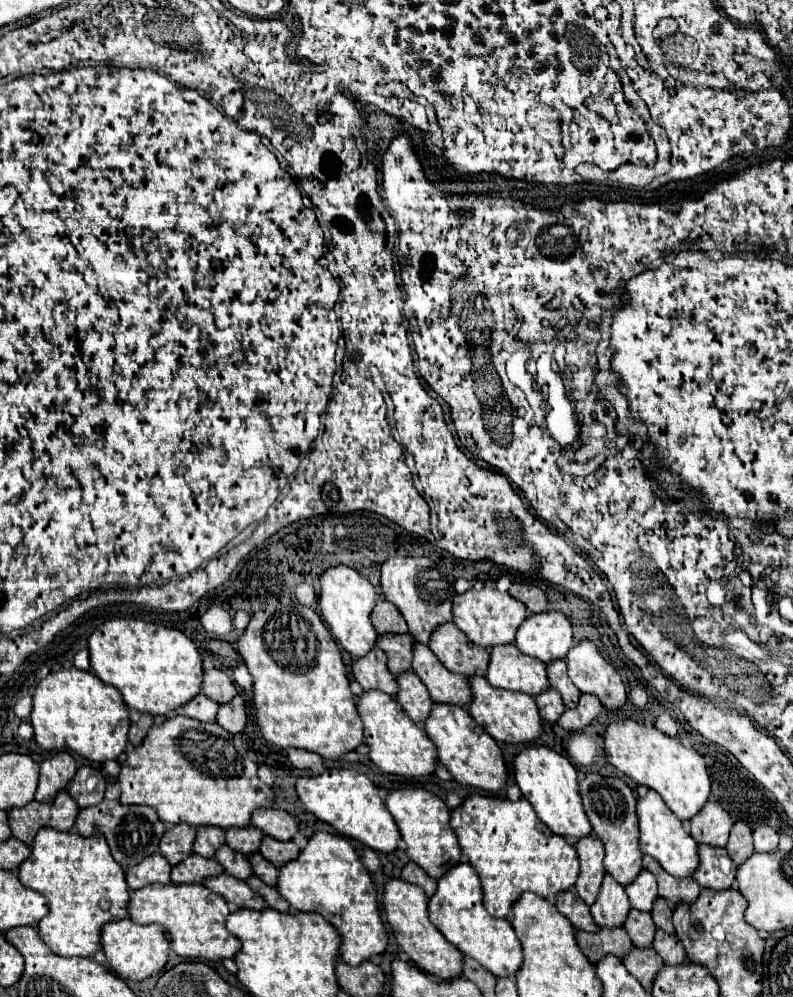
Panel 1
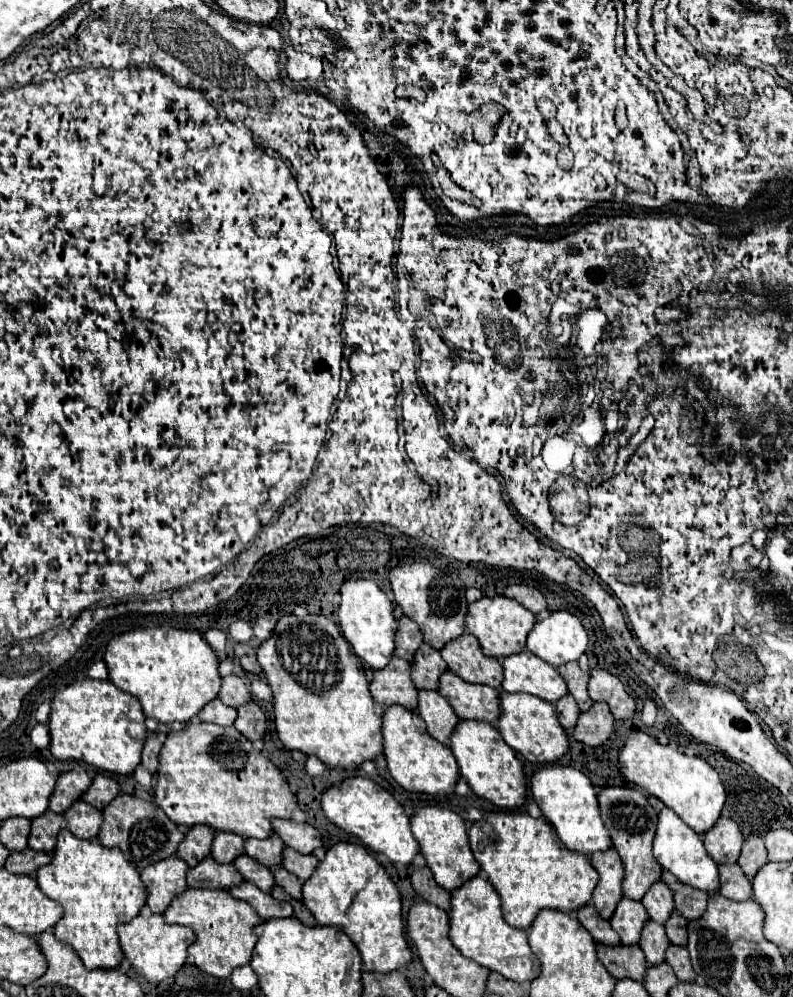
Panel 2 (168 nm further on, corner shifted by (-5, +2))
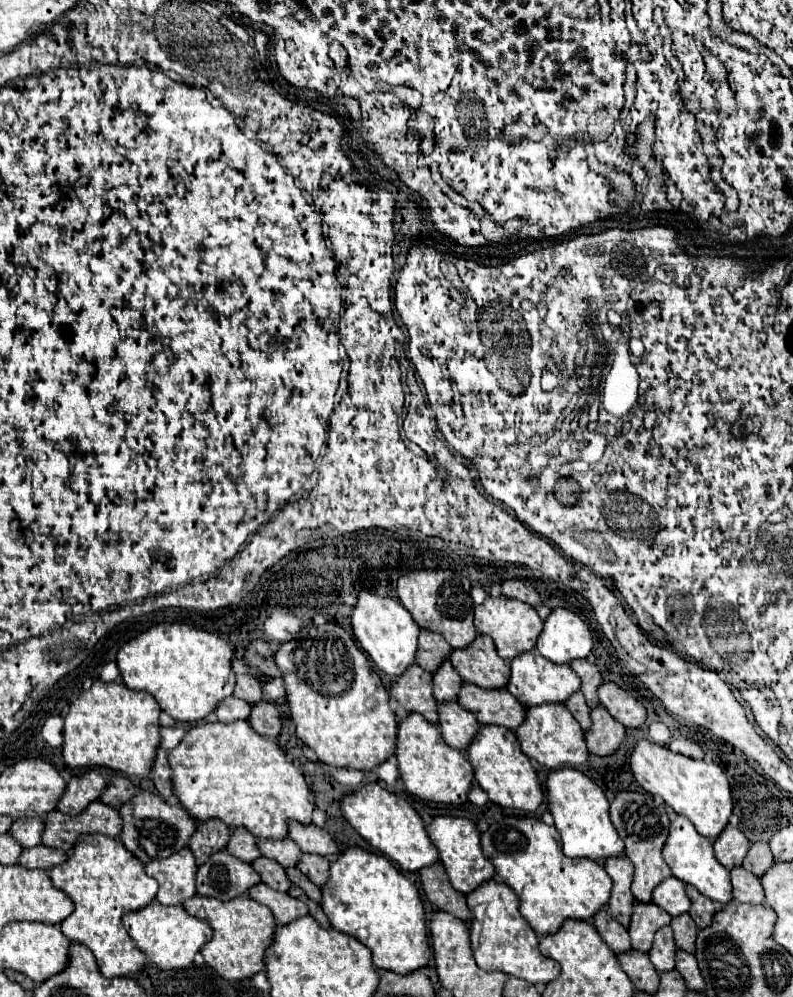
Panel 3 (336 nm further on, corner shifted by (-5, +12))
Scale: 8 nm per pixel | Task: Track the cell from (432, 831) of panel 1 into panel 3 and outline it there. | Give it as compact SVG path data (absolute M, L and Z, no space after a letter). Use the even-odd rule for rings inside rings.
M435 817L433 823L427 827L427 831L429 831L429 837L433 839L435 847L439 849L441 863L445 865L453 887L459 893L467 895L467 893L475 891L479 885L483 885L495 877L495 867L481 851L481 833L473 821L463 819L463 817Z

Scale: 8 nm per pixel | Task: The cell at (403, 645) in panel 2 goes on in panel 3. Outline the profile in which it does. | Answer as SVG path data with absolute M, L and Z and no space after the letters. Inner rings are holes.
M421 631L417 665L423 667L429 673L435 673L443 665L443 661L449 659L451 651L453 651L453 647L441 635L435 635L435 633L429 633L429 631Z

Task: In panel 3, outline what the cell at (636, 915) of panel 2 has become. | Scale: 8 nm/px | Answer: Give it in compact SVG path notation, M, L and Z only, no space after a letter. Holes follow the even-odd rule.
M635 903L633 919L631 919L631 927L629 927L633 949L649 953L655 931L669 925L671 919L673 917L669 913L665 913L661 907L657 907L655 903Z

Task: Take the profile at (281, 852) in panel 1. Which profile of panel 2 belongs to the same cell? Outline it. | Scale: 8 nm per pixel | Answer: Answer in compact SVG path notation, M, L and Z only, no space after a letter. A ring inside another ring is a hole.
M285 847L285 849L283 849L281 865L283 865L289 873L293 873L293 875L297 875L299 879L305 881L305 879L313 873L313 869L315 869L315 865L317 865L317 857L315 857L315 855L303 855L303 853L297 853L297 851L291 849L291 847Z

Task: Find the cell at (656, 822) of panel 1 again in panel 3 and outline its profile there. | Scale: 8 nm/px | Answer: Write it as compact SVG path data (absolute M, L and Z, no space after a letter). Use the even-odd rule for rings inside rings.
M677 815L677 819L671 823L671 831L669 831L669 837L667 837L667 843L663 849L663 857L669 863L673 875L677 879L681 879L683 883L693 885L701 895L709 897L711 901L723 903L723 905L733 901L733 895L731 895L733 887L731 887L729 871L717 863L717 859L713 855L713 843L703 839L703 835L699 835L695 831L691 821Z

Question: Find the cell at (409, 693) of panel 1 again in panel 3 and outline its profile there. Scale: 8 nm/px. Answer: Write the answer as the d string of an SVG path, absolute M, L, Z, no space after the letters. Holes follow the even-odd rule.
M439 703L439 729L447 745L467 751L481 725L477 725L477 717L459 703Z

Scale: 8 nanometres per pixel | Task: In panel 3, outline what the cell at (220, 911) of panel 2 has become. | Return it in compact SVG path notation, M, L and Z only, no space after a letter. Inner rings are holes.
M199 895L187 899L185 909L213 927L213 939L203 945L201 955L205 957L207 965L211 965L223 979L243 981L259 971L265 971L265 951L273 943L271 939L275 937L277 929L277 921L271 909L247 897L221 903L217 899L203 899Z

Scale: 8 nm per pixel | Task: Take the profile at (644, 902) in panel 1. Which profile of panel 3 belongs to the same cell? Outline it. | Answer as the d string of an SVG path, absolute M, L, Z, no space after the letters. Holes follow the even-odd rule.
M675 877L665 879L665 881L655 889L653 903L659 905L661 909L665 909L665 911L667 911L669 915L673 915L673 917L687 913L689 907L691 907L691 899L689 899L687 893L685 893L685 883L679 881L679 879L675 879Z

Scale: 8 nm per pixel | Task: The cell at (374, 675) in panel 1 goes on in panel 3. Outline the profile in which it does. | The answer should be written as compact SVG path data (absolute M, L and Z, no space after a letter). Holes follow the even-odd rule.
M419 665L411 667L411 671L405 671L403 677L395 679L395 685L389 693L411 713L421 713L433 725L439 723L437 699L433 695L433 677L427 675L427 671L423 671Z

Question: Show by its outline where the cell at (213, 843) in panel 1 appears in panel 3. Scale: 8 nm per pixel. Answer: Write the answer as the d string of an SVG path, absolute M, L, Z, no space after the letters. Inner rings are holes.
M243 827L233 829L231 839L229 839L229 845L227 845L227 853L235 855L237 859L241 859L245 863L253 863L255 859L261 857L261 851L257 847L257 837L251 835Z

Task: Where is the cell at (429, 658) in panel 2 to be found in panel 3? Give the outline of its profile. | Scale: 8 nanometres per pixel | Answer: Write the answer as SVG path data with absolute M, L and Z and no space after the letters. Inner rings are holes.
M451 661L443 663L443 667L439 667L439 671L433 675L433 691L439 703L445 701L457 701L459 689L465 681L461 679L461 675L455 671L455 667L451 665Z

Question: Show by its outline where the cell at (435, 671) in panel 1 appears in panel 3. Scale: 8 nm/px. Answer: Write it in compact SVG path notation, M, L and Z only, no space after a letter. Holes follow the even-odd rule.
M465 683L459 703L471 711L481 725L499 725L515 731L525 721L525 707L507 689L479 689Z

